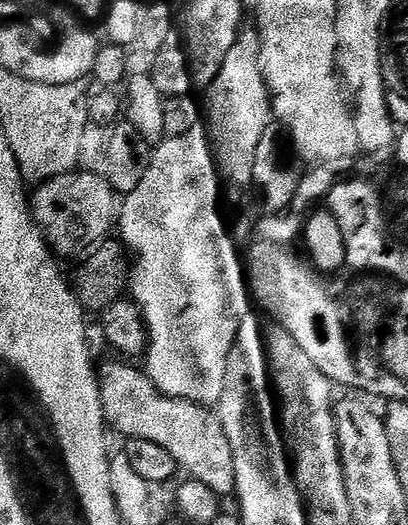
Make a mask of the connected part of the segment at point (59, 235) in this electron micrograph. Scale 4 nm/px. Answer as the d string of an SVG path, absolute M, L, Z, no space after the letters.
M76 171L44 181L36 189L39 190L29 197L30 215L48 246L60 258L82 258L108 236L110 229L112 232L117 221L117 194L106 176Z

